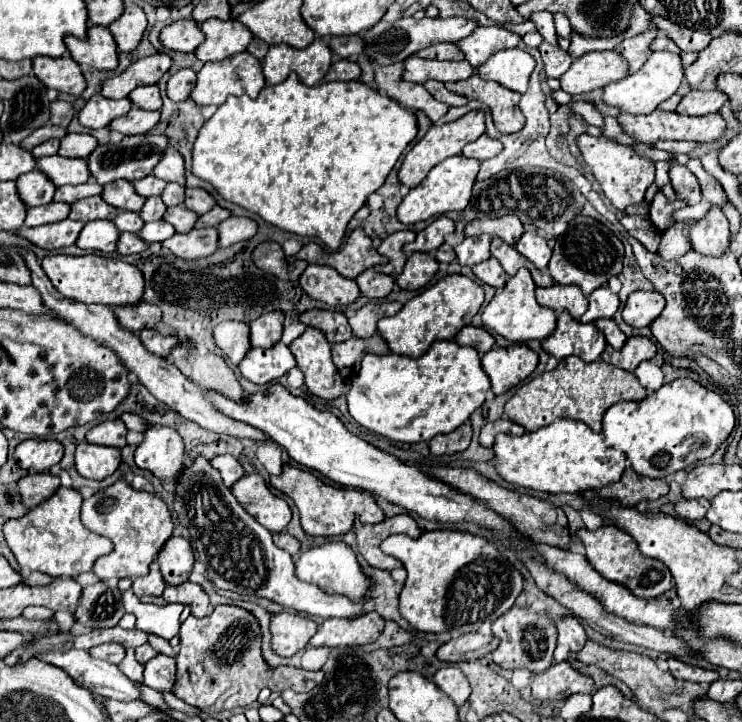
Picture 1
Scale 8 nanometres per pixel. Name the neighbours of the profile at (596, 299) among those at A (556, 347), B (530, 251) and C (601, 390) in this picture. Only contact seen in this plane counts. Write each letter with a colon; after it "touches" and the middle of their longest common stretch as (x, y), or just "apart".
A: touches (585, 322)
B: apart
C: apart

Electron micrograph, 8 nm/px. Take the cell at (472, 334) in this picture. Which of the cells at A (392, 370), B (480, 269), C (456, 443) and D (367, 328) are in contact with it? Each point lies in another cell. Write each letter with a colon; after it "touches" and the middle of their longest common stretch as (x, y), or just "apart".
A: touches (468, 346)
B: apart
C: apart
D: apart

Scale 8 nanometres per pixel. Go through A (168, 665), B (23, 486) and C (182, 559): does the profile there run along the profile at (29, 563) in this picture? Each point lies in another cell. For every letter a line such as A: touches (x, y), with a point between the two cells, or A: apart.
A: apart
B: touches (44, 499)
C: apart

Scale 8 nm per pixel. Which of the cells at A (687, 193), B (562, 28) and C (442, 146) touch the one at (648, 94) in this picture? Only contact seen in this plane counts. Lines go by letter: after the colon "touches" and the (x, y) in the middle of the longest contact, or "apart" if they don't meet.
A: apart
B: apart
C: apart

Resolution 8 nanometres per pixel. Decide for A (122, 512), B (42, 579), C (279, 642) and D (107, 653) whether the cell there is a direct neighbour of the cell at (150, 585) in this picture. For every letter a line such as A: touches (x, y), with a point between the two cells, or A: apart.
A: touches (148, 570)
B: apart
C: apart
D: apart

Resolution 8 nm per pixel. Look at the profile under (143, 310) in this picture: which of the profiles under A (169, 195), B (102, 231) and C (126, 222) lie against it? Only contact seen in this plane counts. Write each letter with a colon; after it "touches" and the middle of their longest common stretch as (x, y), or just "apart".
A: apart
B: apart
C: apart

